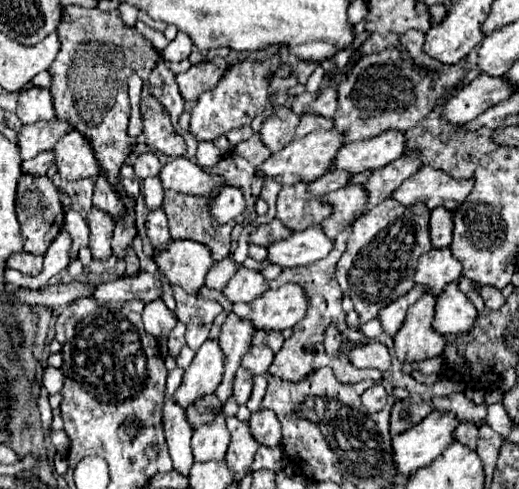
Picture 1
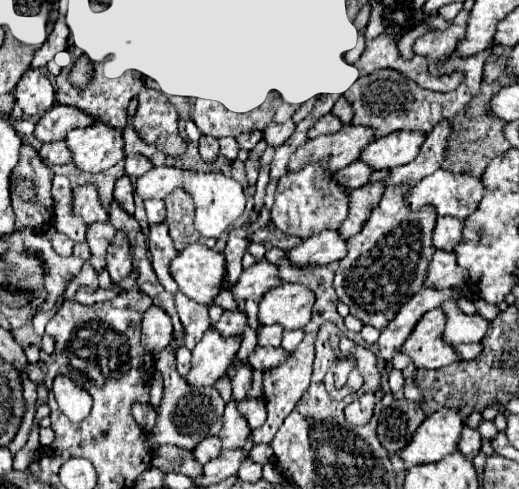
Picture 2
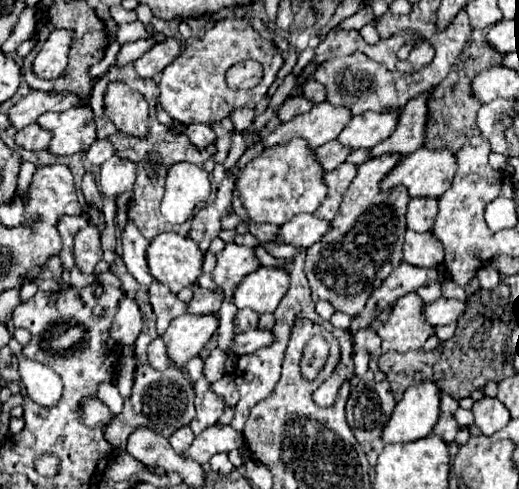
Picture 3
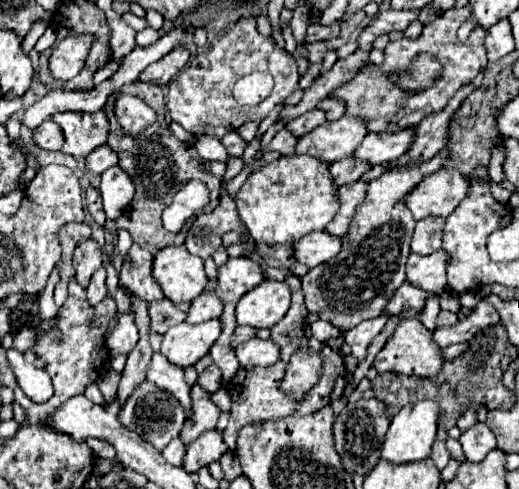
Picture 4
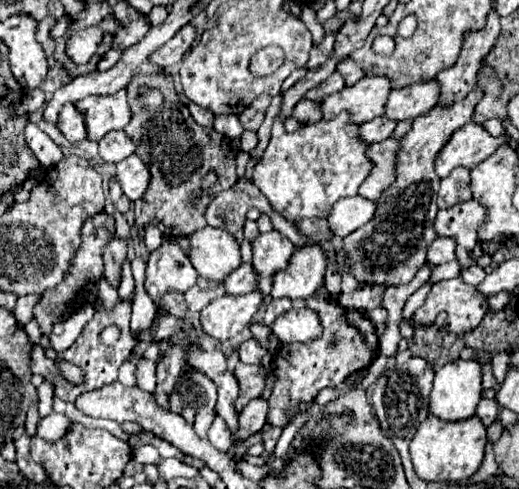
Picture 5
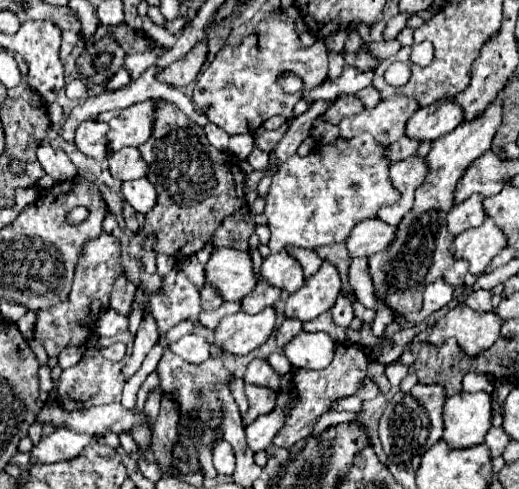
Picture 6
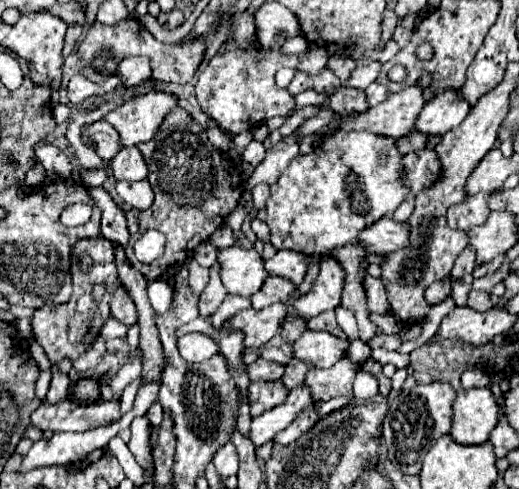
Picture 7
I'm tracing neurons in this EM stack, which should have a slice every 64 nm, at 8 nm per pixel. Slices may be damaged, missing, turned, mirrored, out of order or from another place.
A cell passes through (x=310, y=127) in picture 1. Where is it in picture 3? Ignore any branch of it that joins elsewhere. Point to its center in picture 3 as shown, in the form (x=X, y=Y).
(x=297, y=106)

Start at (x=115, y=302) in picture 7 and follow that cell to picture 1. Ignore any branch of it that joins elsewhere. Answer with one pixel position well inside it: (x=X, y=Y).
(x=89, y=81)

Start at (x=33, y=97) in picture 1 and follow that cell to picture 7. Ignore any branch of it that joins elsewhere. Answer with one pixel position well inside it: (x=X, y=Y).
(x=39, y=38)

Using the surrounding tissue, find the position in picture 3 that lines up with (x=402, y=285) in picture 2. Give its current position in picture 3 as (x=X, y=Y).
(x=370, y=270)

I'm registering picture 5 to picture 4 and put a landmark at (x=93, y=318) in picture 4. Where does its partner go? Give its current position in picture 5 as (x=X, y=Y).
(x=124, y=305)

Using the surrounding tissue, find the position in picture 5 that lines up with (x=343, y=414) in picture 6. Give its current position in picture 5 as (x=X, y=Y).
(x=340, y=388)

